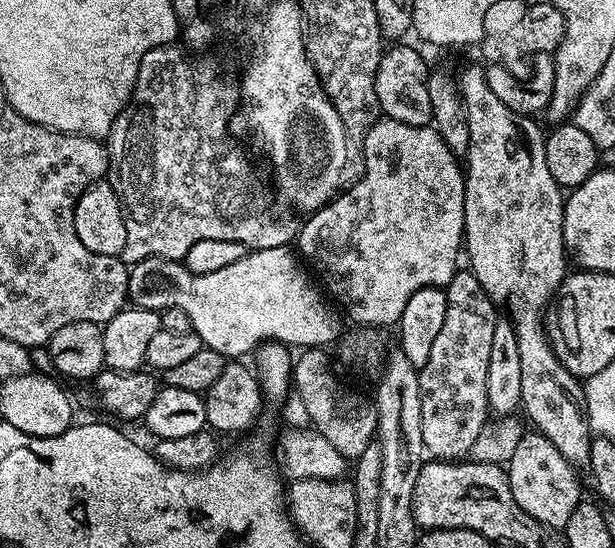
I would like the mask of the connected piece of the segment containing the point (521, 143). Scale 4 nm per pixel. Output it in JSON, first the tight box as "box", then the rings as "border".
{"box":[458,66,594,468],"border":[[[468,66],[461,74],[458,74],[458,85],[460,87],[460,95],[464,101],[464,111],[466,112],[466,120],[470,124],[470,144],[468,145],[468,153],[466,155],[466,173],[464,176],[464,245],[466,251],[466,262],[473,274],[476,275],[478,284],[482,284],[482,288],[486,288],[486,296],[490,296],[490,300],[497,308],[508,309],[506,314],[507,321],[511,322],[512,327],[516,330],[518,336],[518,357],[520,367],[522,368],[522,396],[520,397],[520,405],[523,413],[528,413],[528,418],[533,422],[535,429],[542,435],[546,436],[546,440],[550,440],[550,444],[554,444],[554,448],[558,448],[558,452],[562,452],[562,456],[566,456],[566,460],[571,466],[577,468],[587,467],[590,460],[590,448],[594,441],[592,429],[588,426],[586,417],[586,407],[584,404],[584,388],[581,379],[575,378],[562,364],[562,360],[558,360],[558,356],[554,352],[554,348],[548,339],[546,329],[546,307],[557,297],[561,284],[563,284],[566,275],[570,270],[570,262],[566,257],[564,248],[564,204],[566,201],[565,191],[554,180],[554,176],[550,176],[550,167],[546,165],[546,148],[544,147],[545,131],[540,131],[540,126],[536,123],[537,119],[532,116],[521,116],[515,114],[510,108],[506,108],[506,104],[502,104],[502,100],[498,100],[498,96],[494,96],[494,92],[490,92],[490,84],[488,83],[488,75],[485,67]]]}

